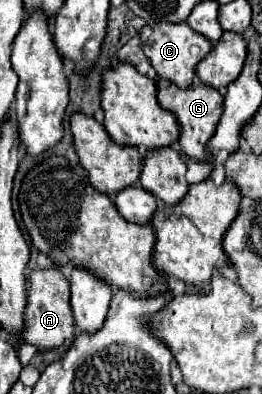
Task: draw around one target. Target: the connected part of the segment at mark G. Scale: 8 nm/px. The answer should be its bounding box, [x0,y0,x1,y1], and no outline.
[157,83,223,161]

